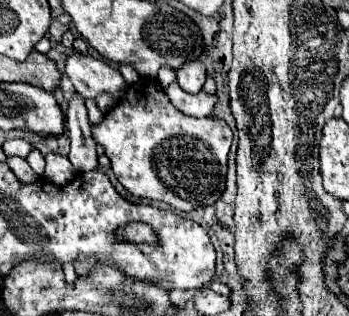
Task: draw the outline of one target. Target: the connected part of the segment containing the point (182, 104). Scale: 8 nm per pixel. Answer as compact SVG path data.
M173 81L167 89L165 95L169 97L169 101L185 115L191 117L209 117L213 111L213 105L217 101L217 95L207 95L205 91L199 91L197 95L185 95L185 91L181 91L181 87L177 85L177 81Z

